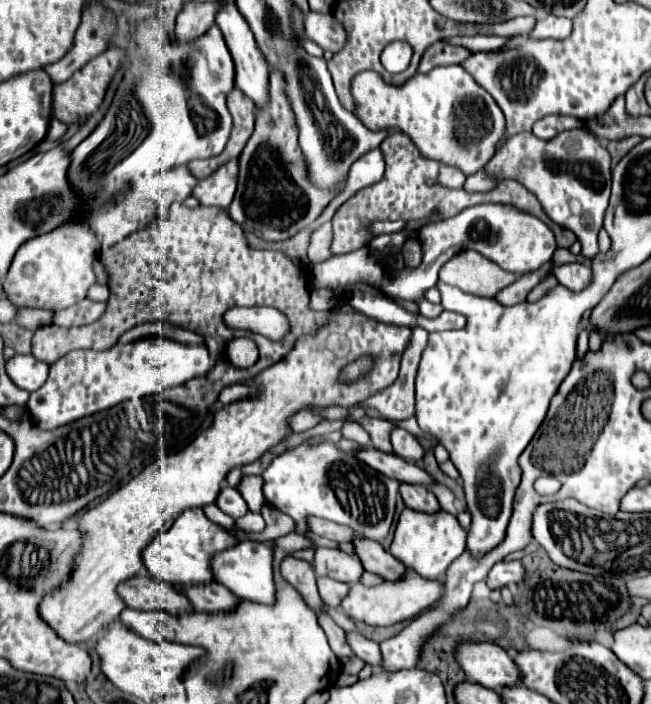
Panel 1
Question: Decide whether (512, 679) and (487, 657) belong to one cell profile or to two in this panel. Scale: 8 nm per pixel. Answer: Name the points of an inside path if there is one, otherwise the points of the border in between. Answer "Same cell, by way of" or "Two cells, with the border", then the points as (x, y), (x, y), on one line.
Same cell, by way of (506, 678)

